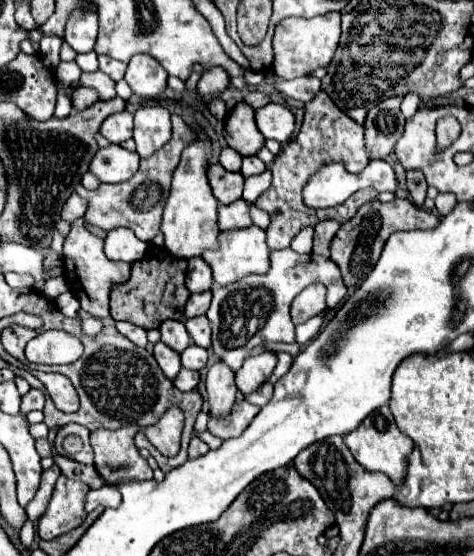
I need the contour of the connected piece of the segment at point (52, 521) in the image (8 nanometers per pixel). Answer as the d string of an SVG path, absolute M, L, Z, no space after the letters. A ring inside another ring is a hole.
M60 475L48 507L38 521L38 535L40 539L54 539L72 531L74 527L82 525L86 519L86 495L90 487L82 481L72 481Z

